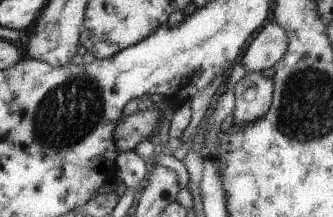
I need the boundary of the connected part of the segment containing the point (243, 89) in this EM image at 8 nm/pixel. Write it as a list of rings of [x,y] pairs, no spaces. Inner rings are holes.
[[[247,72],[237,82],[234,94],[233,125],[242,126],[260,120],[269,111],[274,96],[274,81],[261,72]]]

